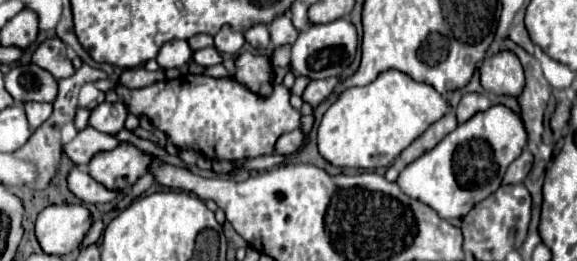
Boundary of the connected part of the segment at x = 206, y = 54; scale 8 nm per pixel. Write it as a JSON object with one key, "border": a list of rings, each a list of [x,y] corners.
{"border":[[[207,47],[207,49],[201,49],[201,51],[195,51],[193,59],[203,65],[203,67],[211,67],[211,65],[217,65],[217,63],[223,63],[223,57],[219,55],[219,51],[215,47]]]}

